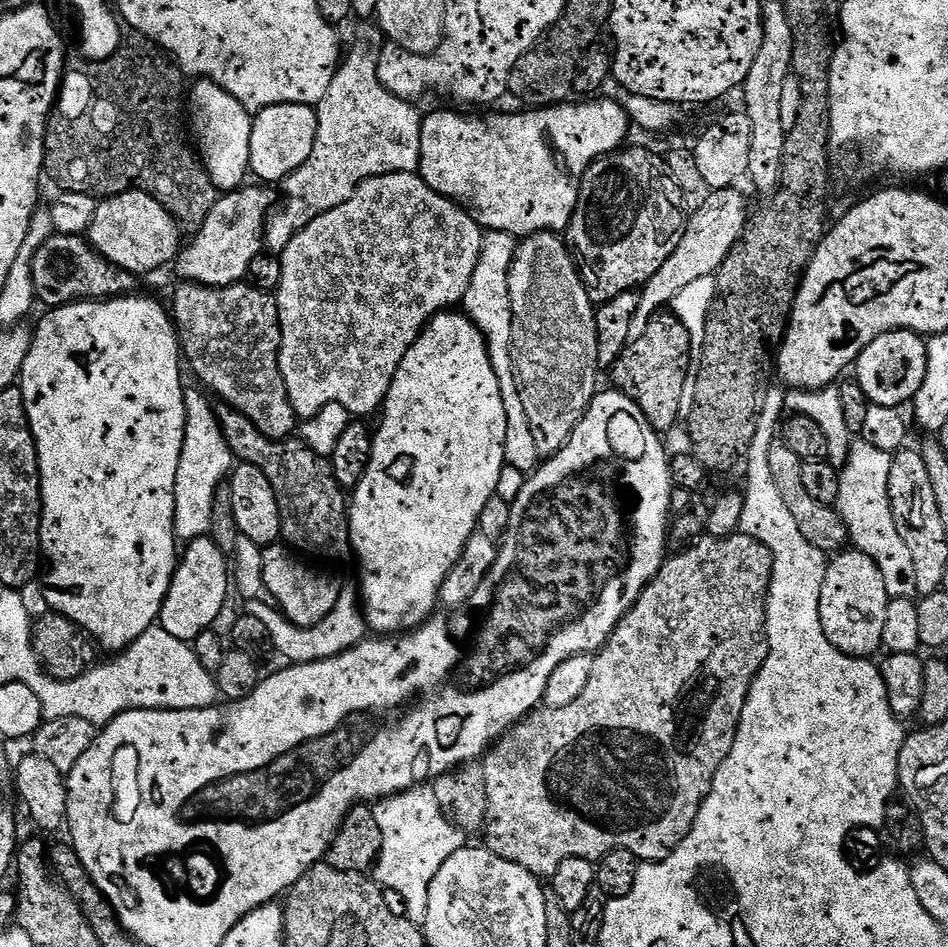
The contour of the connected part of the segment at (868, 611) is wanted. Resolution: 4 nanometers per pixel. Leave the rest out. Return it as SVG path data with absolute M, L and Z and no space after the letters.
M857 550L841 551L829 563L826 582L822 582L822 630L838 650L851 656L871 657L871 652L879 653L882 648L882 630L886 626L888 602L882 573L871 558Z

